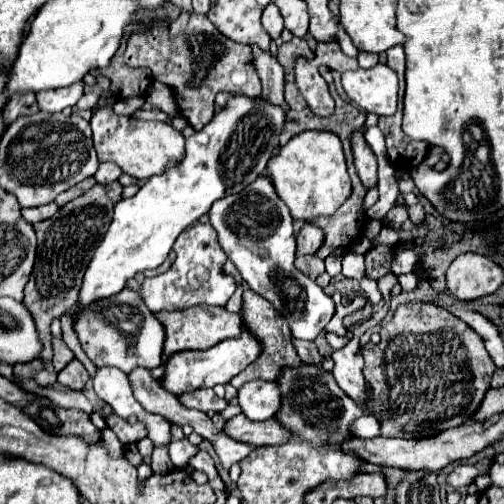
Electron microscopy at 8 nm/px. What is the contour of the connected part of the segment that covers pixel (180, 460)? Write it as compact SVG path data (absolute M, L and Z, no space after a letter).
M187 437L181 439L181 441L173 441L173 443L169 445L171 461L173 461L177 467L187 467L187 461L189 461L197 451L199 451L199 447L191 445L191 443L187 441Z

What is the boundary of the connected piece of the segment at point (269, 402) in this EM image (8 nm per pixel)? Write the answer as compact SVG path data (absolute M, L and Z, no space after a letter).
M249 381L237 393L243 415L251 421L271 419L279 409L277 385L269 381Z

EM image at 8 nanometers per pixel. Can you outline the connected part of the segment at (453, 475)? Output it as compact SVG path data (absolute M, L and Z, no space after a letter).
M485 457L473 465L457 465L449 475L447 475L447 485L453 487L453 489L461 489L461 487L467 487L475 481L477 475L483 475L483 473L489 473L489 467L491 467L493 459Z

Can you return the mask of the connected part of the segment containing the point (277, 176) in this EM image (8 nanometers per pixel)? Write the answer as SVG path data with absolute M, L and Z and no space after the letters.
M303 131L291 137L289 143L281 147L279 155L269 161L267 173L293 219L311 221L315 217L333 215L351 195L351 179L341 139L329 131Z

